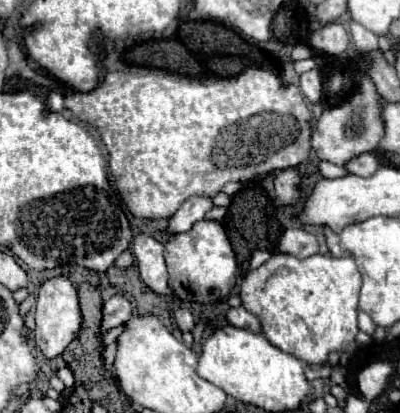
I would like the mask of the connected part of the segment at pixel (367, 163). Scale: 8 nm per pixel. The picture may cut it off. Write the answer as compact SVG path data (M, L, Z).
M363 153L363 155L355 157L355 159L351 159L345 167L353 175L369 177L369 175L373 175L381 167L381 163L379 163L379 157L375 153Z

